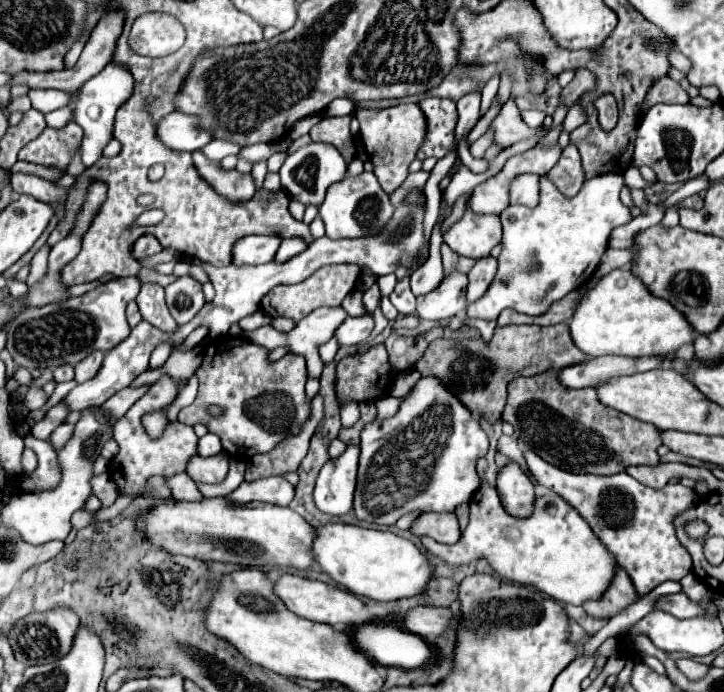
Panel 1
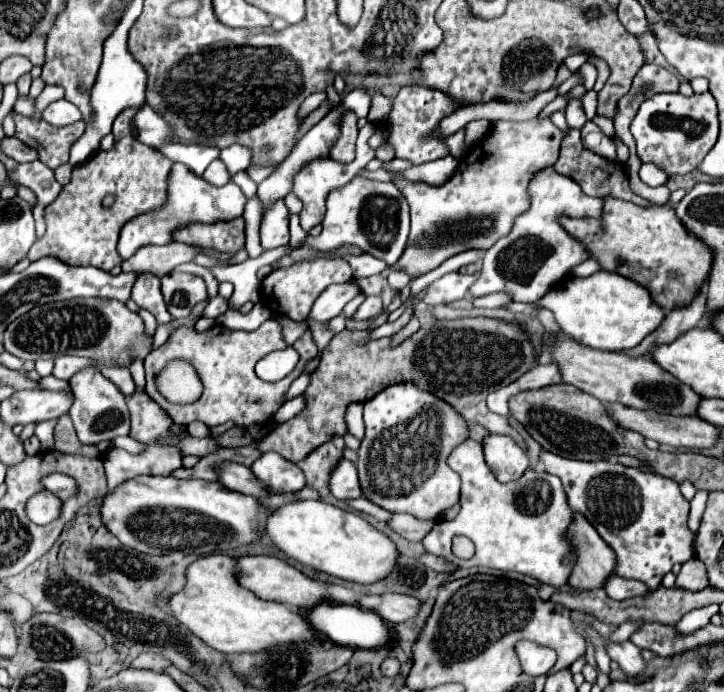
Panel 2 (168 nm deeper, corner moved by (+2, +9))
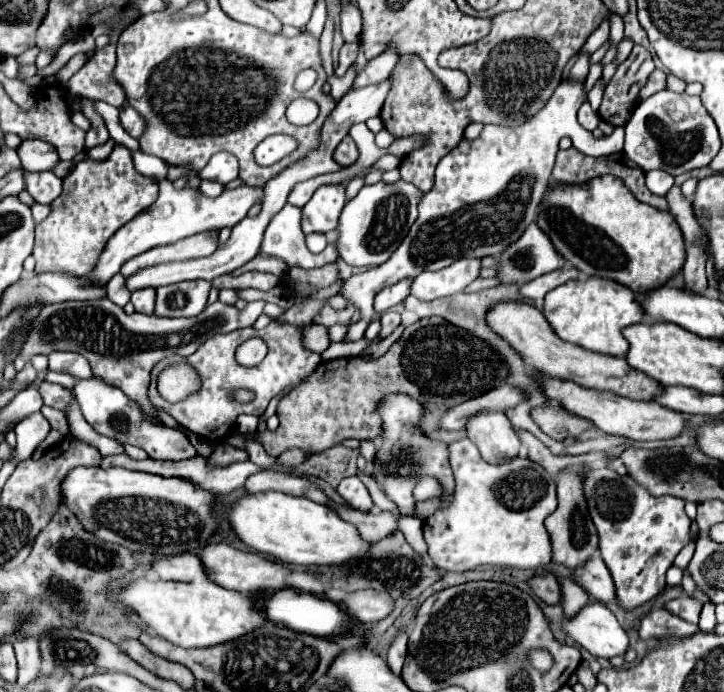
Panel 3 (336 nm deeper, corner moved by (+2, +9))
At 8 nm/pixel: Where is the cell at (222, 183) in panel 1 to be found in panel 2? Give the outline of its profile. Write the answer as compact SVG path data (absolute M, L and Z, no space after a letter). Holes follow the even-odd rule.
M175 163L171 167L167 183L169 183L169 187L167 187L165 205L131 219L121 229L119 243L117 243L117 253L121 255L121 259L129 259L137 249L141 249L145 245L167 245L173 239L175 229L179 229L183 225L231 221L231 219L237 219L243 215L247 197L243 195L243 191L233 181L229 181L223 187L215 187L215 185L209 185L207 181L203 181L203 177L193 175L185 165Z

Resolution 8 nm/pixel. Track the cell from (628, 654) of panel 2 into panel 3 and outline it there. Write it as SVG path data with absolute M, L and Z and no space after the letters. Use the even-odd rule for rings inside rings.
M589 603L563 625L565 633L595 657L625 655L629 635L603 603Z

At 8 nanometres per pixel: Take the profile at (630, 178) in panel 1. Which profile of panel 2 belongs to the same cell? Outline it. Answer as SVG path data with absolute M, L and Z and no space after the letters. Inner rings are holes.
M643 163L641 169L639 169L639 177L641 177L641 181L645 185L651 185L651 187L665 185L667 179L669 179L669 175L663 169L659 169L657 165L653 165L653 163Z

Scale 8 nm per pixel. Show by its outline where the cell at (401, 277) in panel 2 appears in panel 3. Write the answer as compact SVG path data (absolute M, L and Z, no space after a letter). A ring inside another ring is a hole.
M479 259L455 261L445 269L427 271L415 277L411 283L411 295L415 295L421 301L451 297L455 293L465 291L465 287L473 283L477 275L479 275Z

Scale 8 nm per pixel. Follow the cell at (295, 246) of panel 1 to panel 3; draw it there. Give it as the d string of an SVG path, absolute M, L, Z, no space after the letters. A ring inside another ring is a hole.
M345 185L319 187L309 199L309 203L303 207L303 215L301 215L303 233L333 231L343 205L345 205Z

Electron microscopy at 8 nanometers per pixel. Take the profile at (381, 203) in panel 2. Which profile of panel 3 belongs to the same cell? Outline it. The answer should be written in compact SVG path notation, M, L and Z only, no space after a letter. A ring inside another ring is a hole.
M383 181L375 185L363 185L361 191L351 201L347 201L341 211L333 239L339 257L349 265L359 267L383 265L405 239L409 227L415 223L417 203L421 195L423 193L407 181L397 181L393 185L387 185Z

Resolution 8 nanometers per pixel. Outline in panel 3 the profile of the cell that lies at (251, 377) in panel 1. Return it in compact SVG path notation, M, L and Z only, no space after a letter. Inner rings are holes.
M271 321L265 329L261 331L253 331L251 327L247 329L237 329L237 331L231 331L231 333L217 333L213 337L209 337L205 343L199 345L199 349L189 355L189 363L197 363L197 371L201 375L201 391L187 397L185 401L173 405L173 403L167 403L163 399L159 399L159 393L155 389L155 383L157 383L157 375L159 371L165 367L165 363L171 363L171 361L179 361L181 357L177 354L165 358L151 371L151 385L149 385L149 401L155 405L155 407L163 407L177 423L181 423L183 427L187 427L189 431L195 431L197 435L205 437L205 439L211 439L211 441L221 441L223 437L227 437L229 431L233 431L233 425L235 425L235 419L237 415L241 413L247 413L247 415L263 415L263 411L267 409L269 401L287 385L291 383L301 383L301 379L305 375L311 373L311 369L315 369L315 365L319 365L321 361L321 355L315 353L315 351L309 351L305 345L303 345L303 331L305 331L305 325L293 325L293 323L281 323L281 321ZM253 335L259 335L267 345L269 345L269 353L267 357L263 359L263 363L255 365L255 367L243 367L235 361L235 349L247 341L249 337ZM237 389L249 389L255 393L255 399L251 403L237 403L233 399L233 391Z

